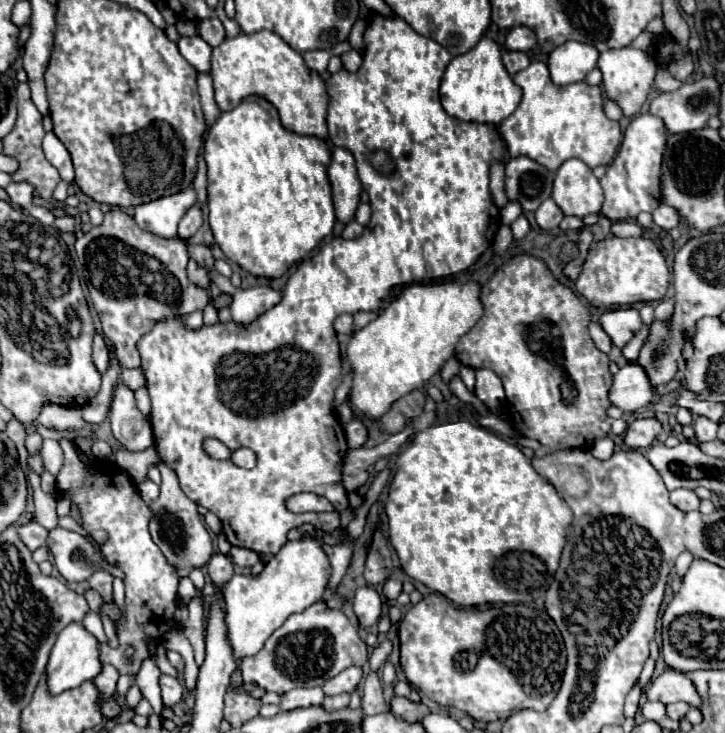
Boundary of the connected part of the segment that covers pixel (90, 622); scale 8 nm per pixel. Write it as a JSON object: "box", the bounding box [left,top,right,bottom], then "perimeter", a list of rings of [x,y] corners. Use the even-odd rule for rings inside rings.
{"box":[82,610,108,643],"perimeter":[[[90,610],[83,618],[82,624],[98,639],[98,641],[108,643],[108,638],[105,634],[103,623],[97,613]]]}

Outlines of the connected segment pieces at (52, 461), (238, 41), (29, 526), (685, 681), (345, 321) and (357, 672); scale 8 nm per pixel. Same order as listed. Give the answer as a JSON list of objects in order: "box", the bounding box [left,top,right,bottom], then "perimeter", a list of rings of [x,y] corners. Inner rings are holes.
[{"box":[41,440,61,470],"perimeter":[[[45,440],[43,446],[47,446],[47,448],[41,450],[41,452],[43,452],[43,462],[45,462],[45,466],[47,466],[49,470],[59,470],[59,468],[61,468],[59,444],[57,444],[57,442],[49,442],[49,440]],[[55,446],[57,446],[57,448],[55,448]]]},{"box":[211,30,327,138],"perimeter":[[[261,30],[255,34],[239,34],[235,38],[225,38],[219,46],[213,48],[211,56],[211,78],[215,86],[215,102],[221,112],[235,108],[243,98],[255,94],[271,102],[281,118],[281,124],[297,134],[309,134],[317,138],[327,138],[327,92],[325,82],[319,78],[317,72],[309,70],[299,52],[287,46],[275,32]]]},{"box":[19,520,47,552],"perimeter":[[[31,520],[31,522],[23,524],[23,526],[19,526],[19,536],[21,536],[21,540],[25,542],[25,546],[27,546],[31,552],[35,552],[39,546],[45,544],[45,540],[47,540],[47,530],[45,530],[39,522]]]},{"box":[647,668,701,706],"perimeter":[[[667,668],[661,676],[657,676],[651,686],[647,688],[647,698],[649,700],[659,700],[663,704],[671,702],[689,702],[693,706],[701,706],[701,698],[693,686],[693,682],[683,674],[673,668]]]},{"box":[335,314,353,334],"perimeter":[[[341,314],[335,320],[335,330],[343,332],[343,334],[351,334],[353,332],[353,316],[351,314]]]},{"box":[323,666,363,696],"perimeter":[[[349,666],[335,678],[327,680],[327,684],[323,686],[323,692],[325,692],[325,696],[337,696],[343,692],[351,694],[351,692],[355,692],[355,688],[359,686],[361,680],[363,680],[363,670],[359,666]]]}]

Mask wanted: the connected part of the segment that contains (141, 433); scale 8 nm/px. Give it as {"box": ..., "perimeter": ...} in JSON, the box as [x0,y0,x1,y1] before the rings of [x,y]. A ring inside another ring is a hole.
{"box":[109,382,153,452],"perimeter":[[[117,382],[117,386],[115,386],[109,420],[111,420],[113,436],[127,450],[139,452],[153,444],[149,420],[139,412],[133,390],[129,386],[125,386],[123,382]]]}

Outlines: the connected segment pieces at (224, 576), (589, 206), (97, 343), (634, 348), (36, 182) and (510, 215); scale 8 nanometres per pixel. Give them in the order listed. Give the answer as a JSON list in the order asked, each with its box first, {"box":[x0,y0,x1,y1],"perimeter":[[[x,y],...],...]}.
[{"box":[209,554,233,586],"perimeter":[[[215,554],[209,560],[209,576],[217,586],[223,586],[225,582],[229,582],[229,578],[233,576],[233,562],[227,560],[227,556],[223,554]]]},{"box":[551,160,603,216],"perimeter":[[[565,160],[555,174],[551,198],[565,216],[587,216],[597,214],[603,204],[603,190],[591,168],[577,160]]]},{"box":[93,334,109,374],"perimeter":[[[95,334],[93,338],[93,362],[97,366],[97,370],[103,374],[107,370],[109,364],[109,350],[105,344],[105,338],[101,334]]]},{"box":[623,326,647,362],"perimeter":[[[647,326],[623,348],[623,356],[629,360],[629,362],[635,362],[637,360],[637,356],[639,356],[639,348],[643,346],[643,342],[645,342],[645,338],[647,338]]]},{"box":[3,82,61,202],"perimeter":[[[21,82],[17,86],[17,98],[19,98],[19,104],[17,104],[17,122],[15,122],[13,130],[3,138],[3,154],[9,156],[9,158],[15,158],[19,162],[19,168],[11,174],[11,178],[13,178],[13,182],[27,182],[27,184],[31,184],[39,192],[39,196],[43,200],[53,202],[51,194],[53,194],[53,188],[57,186],[57,182],[61,178],[59,178],[59,172],[43,156],[41,140],[45,136],[45,130],[41,126],[41,114],[37,112],[35,104],[31,102],[27,82]]]},{"box":[500,202,522,225],"perimeter":[[[508,202],[500,212],[502,223],[510,225],[520,214],[522,214],[522,208],[518,202]]]}]

